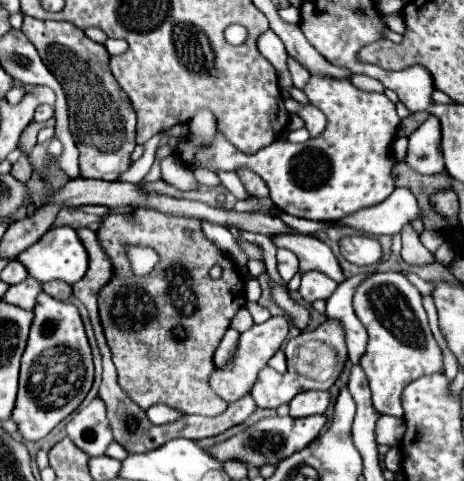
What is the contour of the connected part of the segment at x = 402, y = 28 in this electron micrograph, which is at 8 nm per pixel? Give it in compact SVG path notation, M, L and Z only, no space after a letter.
M392 13L392 15L384 15L384 19L388 21L386 25L392 29L392 31L396 31L396 33L400 33L400 35L404 35L406 33L406 21L404 21L404 17L402 17L402 13Z

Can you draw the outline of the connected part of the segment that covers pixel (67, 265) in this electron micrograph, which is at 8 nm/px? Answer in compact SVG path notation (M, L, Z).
M54 227L50 229L42 239L38 239L32 247L28 247L26 251L22 251L18 255L18 261L28 267L28 275L32 275L36 281L46 283L46 281L66 281L70 285L74 285L76 281L80 281L88 269L88 255L76 235L76 231L72 227Z

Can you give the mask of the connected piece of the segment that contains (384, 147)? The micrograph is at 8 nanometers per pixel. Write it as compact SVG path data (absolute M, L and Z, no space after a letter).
M310 77L308 85L304 87L304 93L308 101L312 101L312 105L316 105L328 119L328 125L320 137L312 137L300 145L290 141L274 141L266 149L254 155L246 155L238 151L232 143L228 143L220 133L214 145L208 148L202 147L198 137L186 135L178 144L176 152L178 159L185 165L204 165L214 171L238 171L242 167L252 169L266 181L270 189L270 199L280 211L310 221L338 221L348 213L356 213L360 209L384 201L394 191L394 179L392 179L394 163L390 161L390 153L392 153L390 147L396 135L396 127L400 123L394 103L384 93L366 93L356 89L348 79Z

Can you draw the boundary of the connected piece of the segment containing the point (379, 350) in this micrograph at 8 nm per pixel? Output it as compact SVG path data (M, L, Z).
M374 273L356 287L352 303L358 319L368 331L368 345L360 365L372 389L374 409L380 415L402 417L400 395L404 387L422 375L444 371L442 351L428 327L422 295L402 273Z

